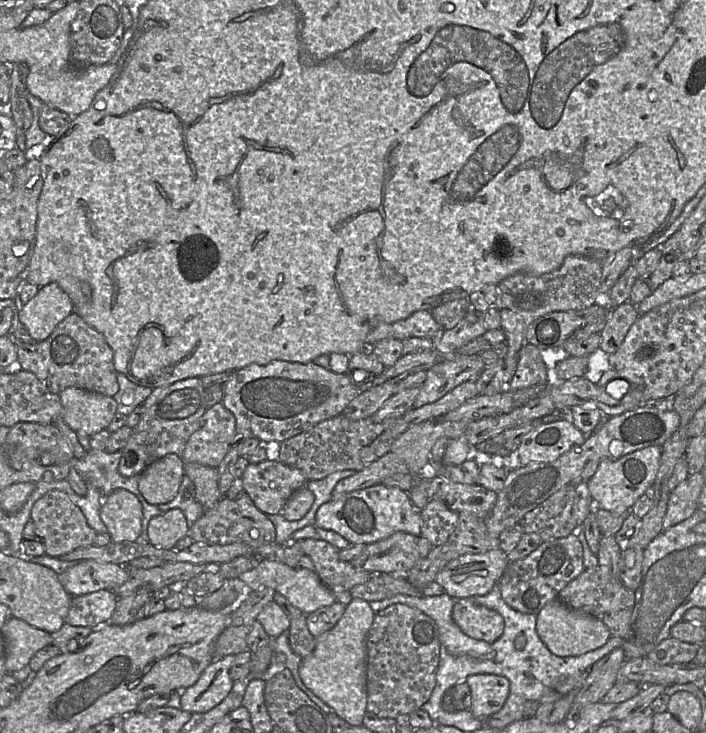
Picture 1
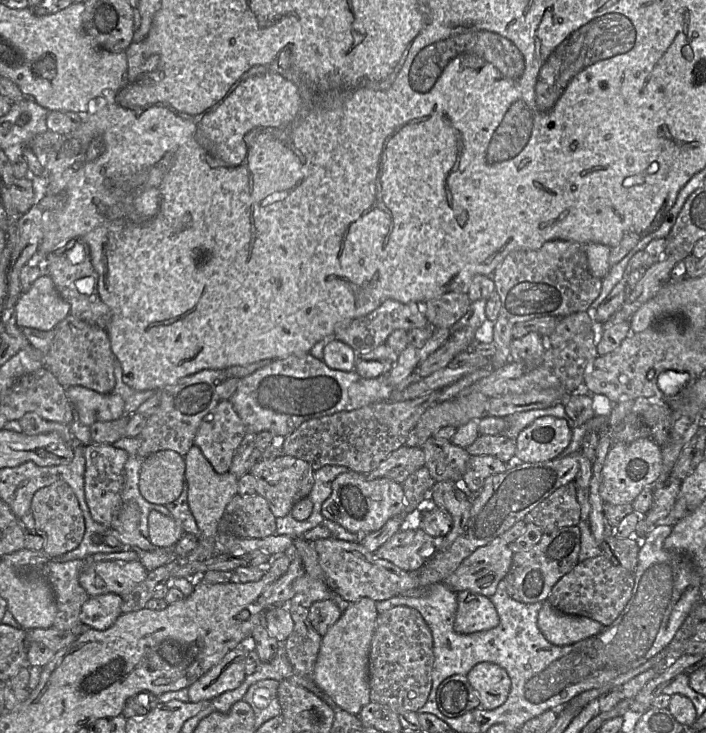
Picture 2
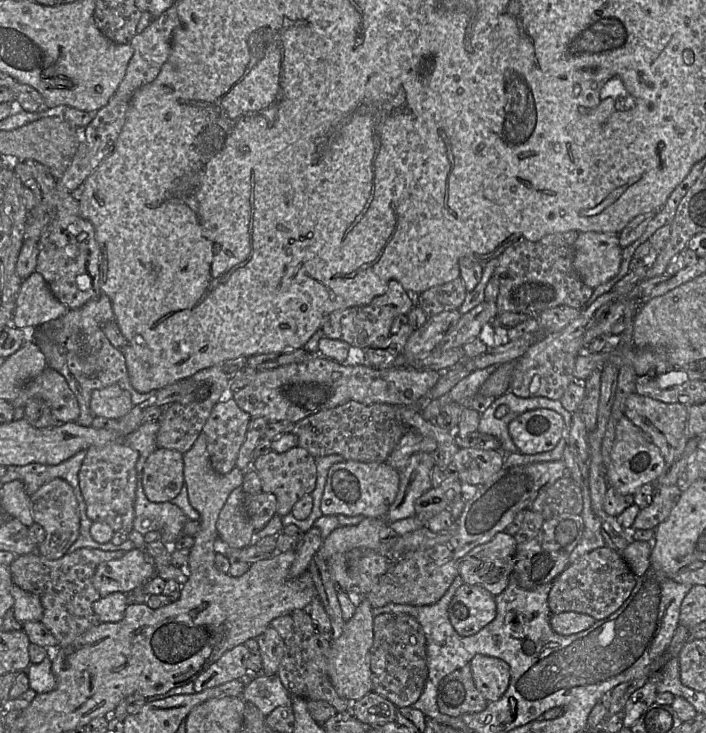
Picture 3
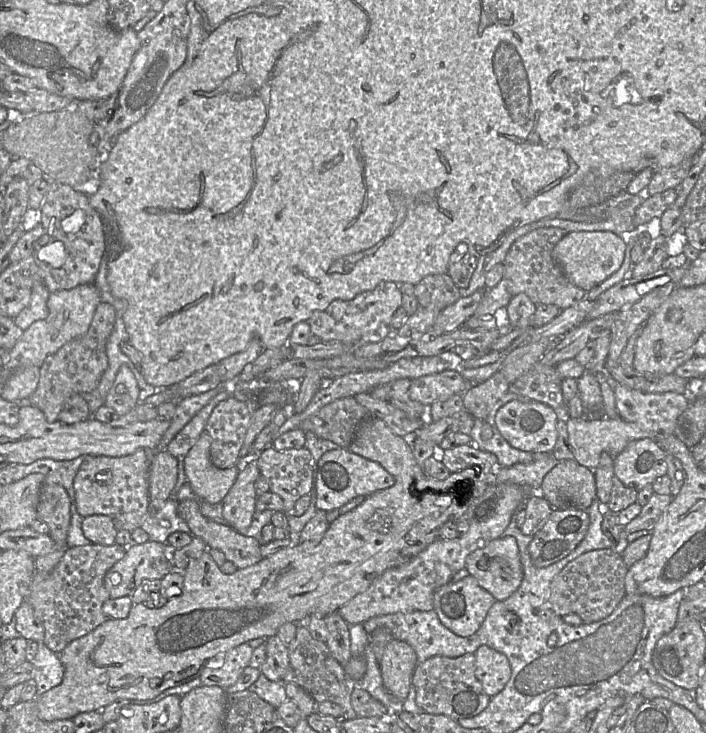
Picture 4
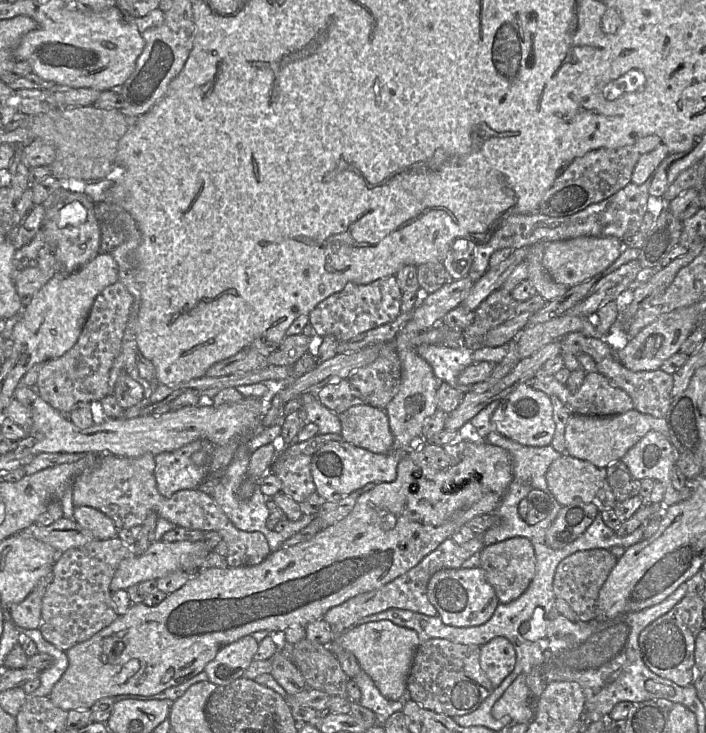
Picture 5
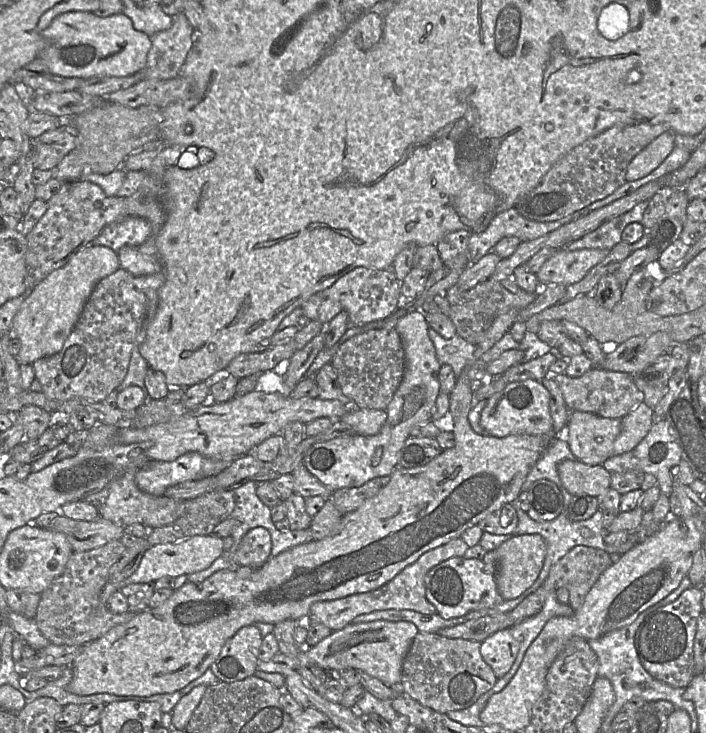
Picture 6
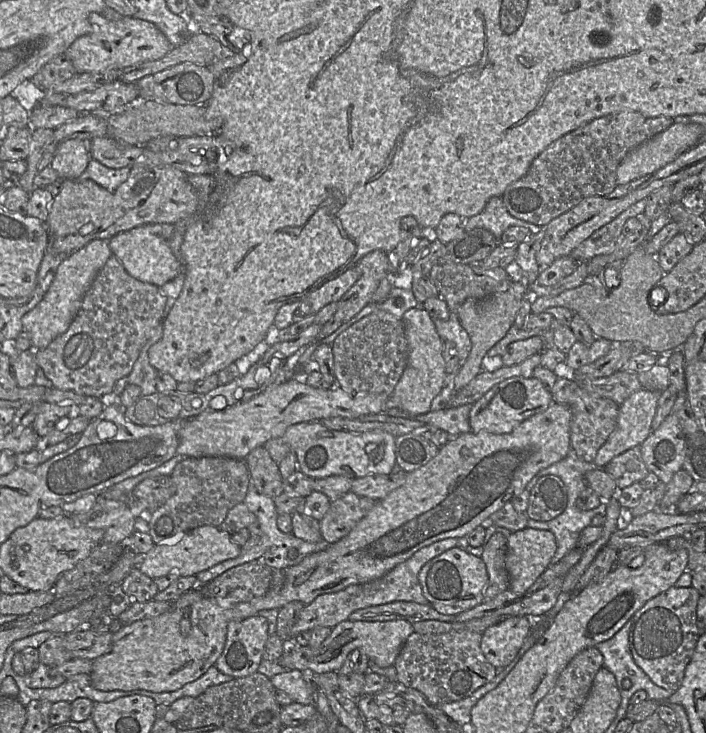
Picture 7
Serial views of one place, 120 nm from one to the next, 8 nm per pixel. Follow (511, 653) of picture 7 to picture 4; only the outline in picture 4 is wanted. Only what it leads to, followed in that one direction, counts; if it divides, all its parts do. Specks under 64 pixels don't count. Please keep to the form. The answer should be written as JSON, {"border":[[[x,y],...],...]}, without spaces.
{"border":[[[480,646],[475,654],[475,675],[484,691],[493,697],[503,690],[509,681],[512,669],[508,658],[501,652]]]}

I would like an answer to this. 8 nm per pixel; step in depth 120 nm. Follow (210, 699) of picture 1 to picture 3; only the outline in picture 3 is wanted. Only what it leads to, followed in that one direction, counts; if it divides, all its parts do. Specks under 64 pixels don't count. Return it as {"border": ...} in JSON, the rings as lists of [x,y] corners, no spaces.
{"border":[[[244,644],[225,652],[196,678],[195,692],[199,693],[235,679],[243,679],[247,675],[247,662],[250,655],[251,651]]]}

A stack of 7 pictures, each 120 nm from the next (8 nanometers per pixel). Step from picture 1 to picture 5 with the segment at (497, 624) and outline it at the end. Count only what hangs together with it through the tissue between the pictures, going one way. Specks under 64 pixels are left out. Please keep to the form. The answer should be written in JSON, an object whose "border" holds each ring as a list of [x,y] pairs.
{"border":[[[480,566],[437,571],[428,582],[427,596],[443,623],[455,627],[474,627],[484,624],[492,617],[499,603],[493,587],[487,582]]]}

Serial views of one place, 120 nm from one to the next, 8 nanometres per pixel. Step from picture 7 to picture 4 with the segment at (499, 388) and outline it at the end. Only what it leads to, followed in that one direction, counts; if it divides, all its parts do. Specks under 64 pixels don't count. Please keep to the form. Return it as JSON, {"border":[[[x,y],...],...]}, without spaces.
{"border":[[[511,400],[503,405],[495,417],[496,425],[506,441],[514,448],[531,453],[550,453],[558,437],[555,410],[540,401]]]}

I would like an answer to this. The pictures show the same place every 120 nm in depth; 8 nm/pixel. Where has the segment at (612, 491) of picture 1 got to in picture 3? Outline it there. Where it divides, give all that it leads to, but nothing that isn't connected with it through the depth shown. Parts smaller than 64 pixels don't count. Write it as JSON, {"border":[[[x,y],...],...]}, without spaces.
{"border":[[[625,415],[615,424],[615,442],[610,453],[610,463],[607,468],[607,481],[621,494],[635,495],[645,484],[654,484],[666,462],[659,448],[640,428],[635,426]]]}

